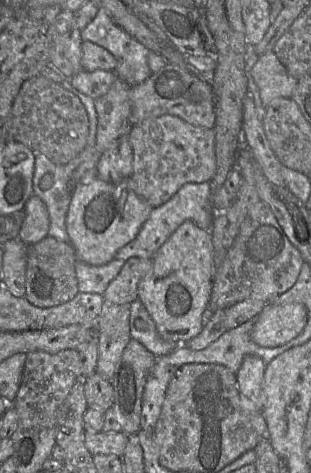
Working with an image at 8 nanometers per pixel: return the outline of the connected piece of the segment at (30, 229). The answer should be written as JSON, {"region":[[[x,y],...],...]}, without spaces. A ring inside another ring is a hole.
{"region":[[[32,195],[23,209],[24,220],[17,237],[26,245],[33,245],[48,235],[49,215],[45,203]]]}

